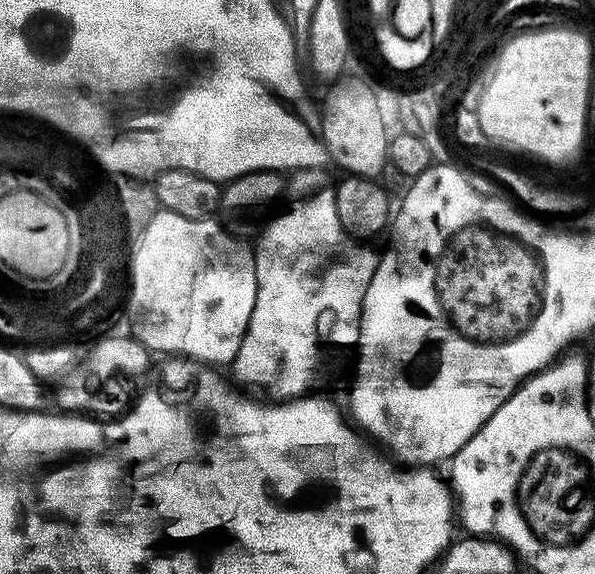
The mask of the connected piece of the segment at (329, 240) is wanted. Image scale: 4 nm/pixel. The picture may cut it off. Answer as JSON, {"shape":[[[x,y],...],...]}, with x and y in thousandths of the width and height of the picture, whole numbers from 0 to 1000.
{"shape":[[[513,293],[494,301],[496,307],[486,314],[486,341],[489,334],[491,348],[484,352],[482,364],[469,369],[442,397],[442,406],[435,411],[435,427],[427,427],[429,476],[432,477],[432,526],[425,533],[425,547],[418,554],[418,568],[412,575],[412,589],[405,596],[405,610],[398,610],[395,625],[388,629],[387,646],[395,646],[393,660],[403,671],[417,678],[437,676],[442,683],[450,683],[454,695],[466,700],[491,697],[503,690],[518,688],[531,676],[539,660],[550,662],[556,655],[556,638],[587,608],[590,611],[602,601],[603,571],[607,547],[610,545],[610,526],[613,509],[620,505],[620,491],[625,490],[627,477],[637,460],[637,446],[624,432],[615,432],[615,423],[598,422],[573,394],[566,380],[566,352],[563,350],[563,321],[550,308],[548,298],[534,293]]]}

